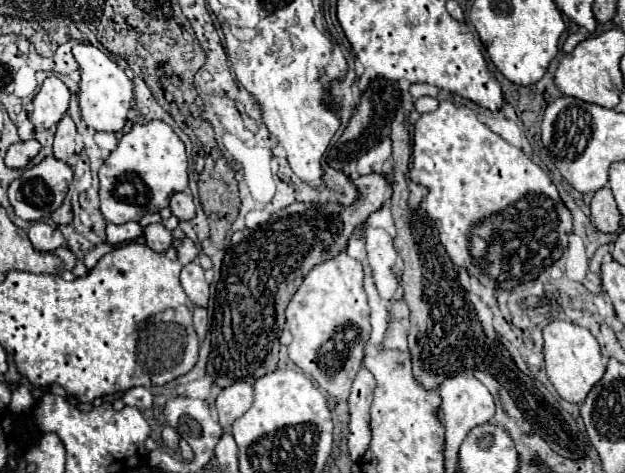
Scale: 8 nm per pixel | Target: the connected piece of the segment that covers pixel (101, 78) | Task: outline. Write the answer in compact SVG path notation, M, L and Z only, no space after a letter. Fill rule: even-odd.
M75 44L73 56L81 70L81 82L79 82L79 108L81 118L87 126L103 132L119 132L127 122L127 112L131 110L133 100L133 84L127 78L127 74L115 64L115 60L99 50L93 44Z

